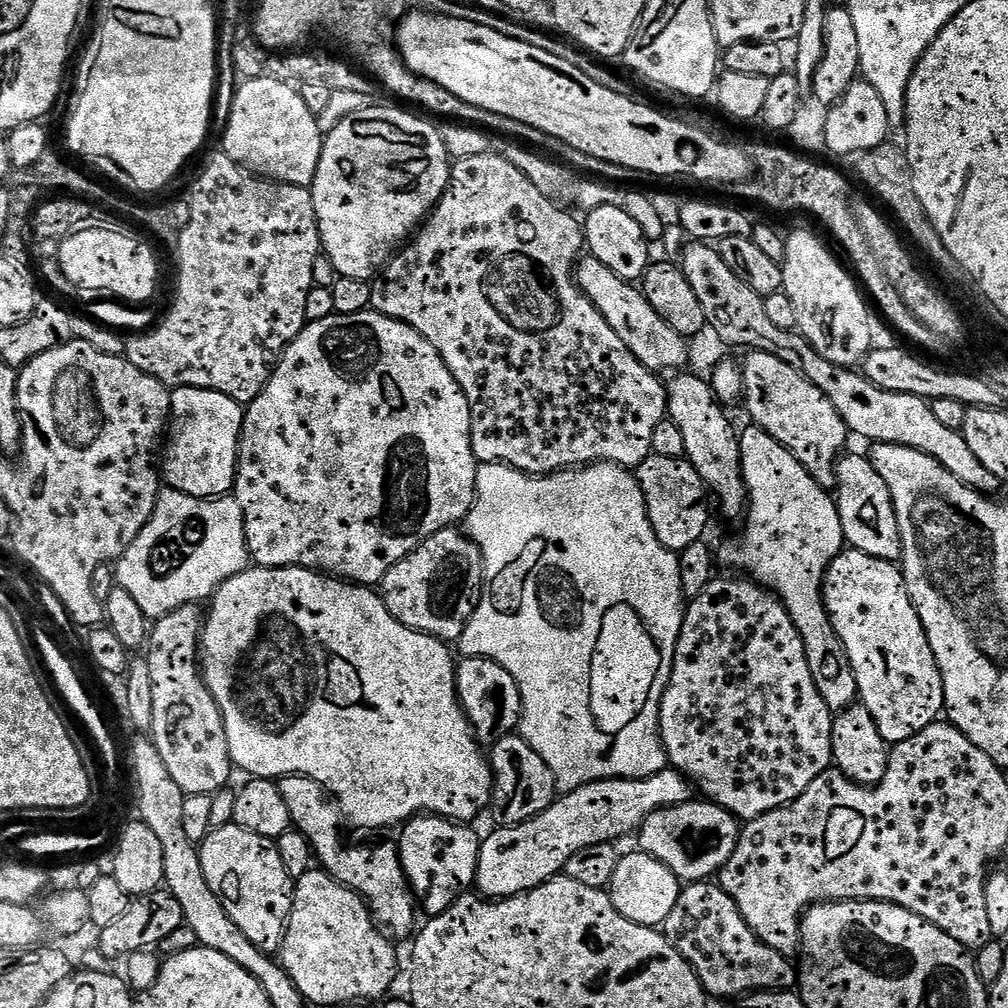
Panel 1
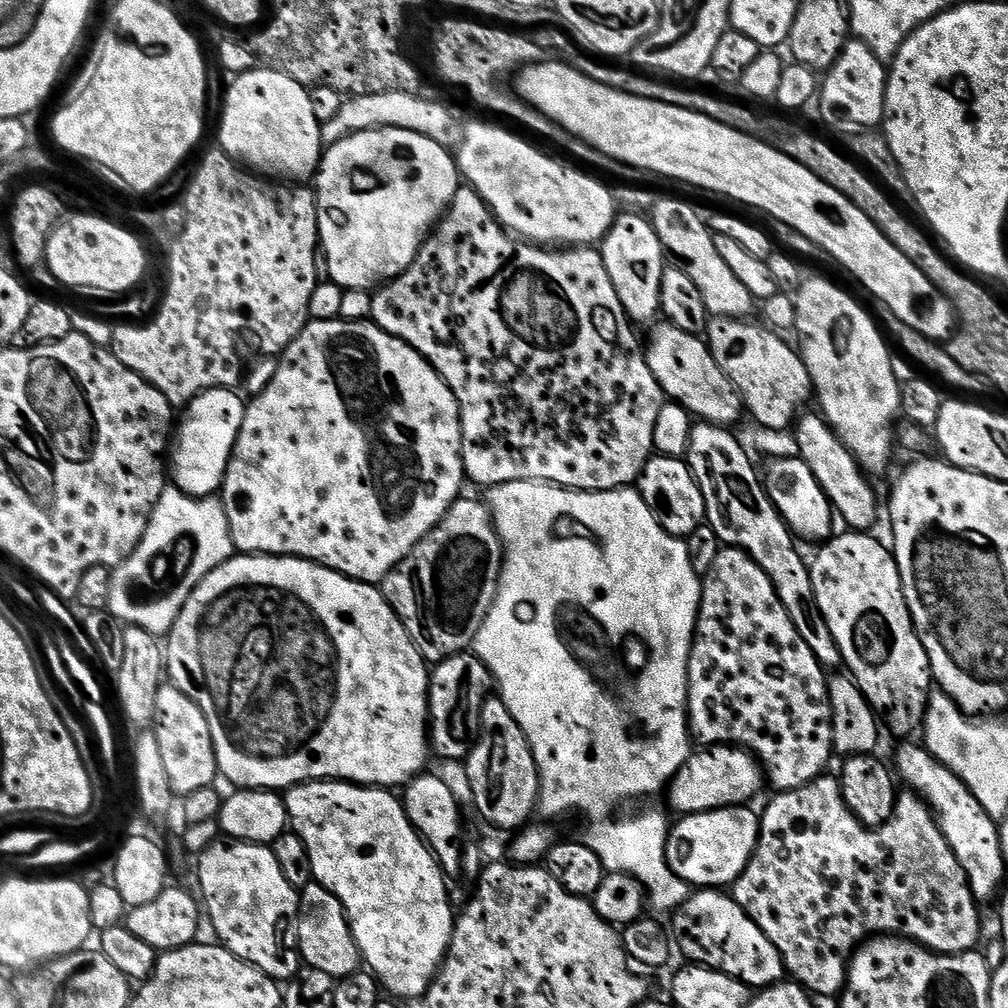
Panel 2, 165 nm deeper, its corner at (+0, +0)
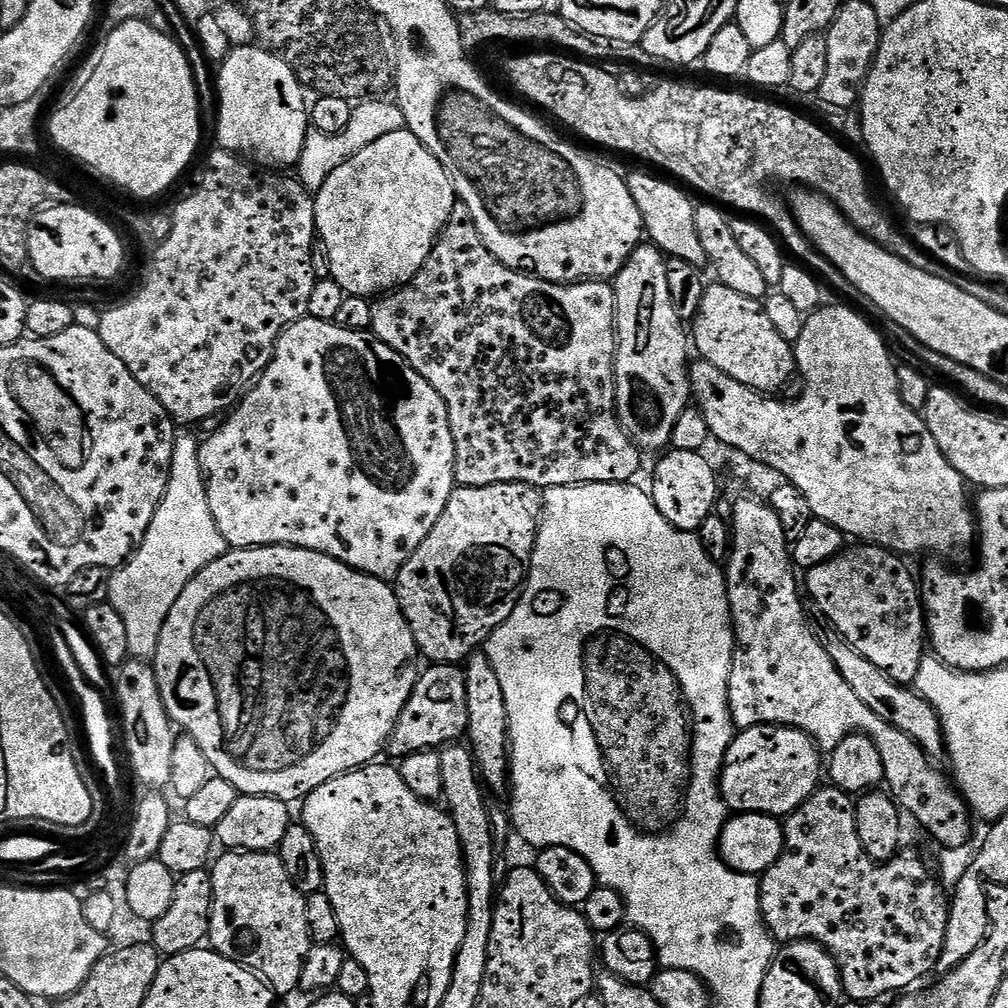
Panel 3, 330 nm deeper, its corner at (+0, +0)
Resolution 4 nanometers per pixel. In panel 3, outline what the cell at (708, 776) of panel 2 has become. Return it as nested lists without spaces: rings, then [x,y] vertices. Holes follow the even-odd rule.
[[[759,724],[737,731],[726,750],[724,769],[720,771],[720,795],[733,813],[761,812],[767,816],[787,818],[816,793],[822,784],[822,753],[802,730],[784,728],[780,724]]]

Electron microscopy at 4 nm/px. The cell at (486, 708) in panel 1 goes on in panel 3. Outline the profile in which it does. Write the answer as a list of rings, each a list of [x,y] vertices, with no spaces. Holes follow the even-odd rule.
[[[432,664],[416,678],[416,685],[398,714],[392,737],[386,745],[387,755],[399,762],[411,752],[439,750],[446,744],[455,744],[468,731],[468,703],[463,667],[454,664]]]

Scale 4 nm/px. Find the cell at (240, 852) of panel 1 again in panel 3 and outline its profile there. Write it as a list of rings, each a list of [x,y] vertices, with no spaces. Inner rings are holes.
[[[225,851],[215,857],[211,865],[212,917],[208,923],[207,943],[213,952],[230,958],[236,964],[256,973],[277,996],[288,998],[292,991],[300,988],[303,964],[314,941],[306,922],[307,899],[290,882],[286,866],[282,866],[279,855],[270,852]]]

